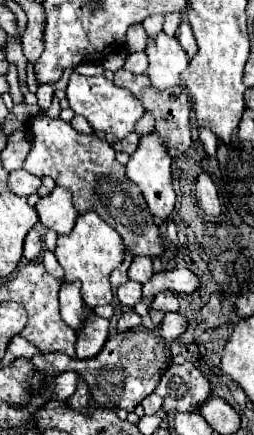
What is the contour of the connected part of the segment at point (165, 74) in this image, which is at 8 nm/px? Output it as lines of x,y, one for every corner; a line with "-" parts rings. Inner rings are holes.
164,32
158,34
148,40
146,56
150,60
146,74
154,88
166,90
172,86
182,86
180,72
188,68
188,56
176,38
166,36

